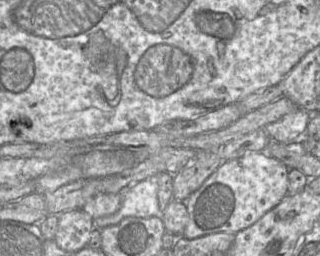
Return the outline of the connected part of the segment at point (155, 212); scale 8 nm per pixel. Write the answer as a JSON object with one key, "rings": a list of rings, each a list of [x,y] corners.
{"rings":[[[148,178],[129,186],[122,192],[122,204],[112,215],[93,219],[94,228],[103,229],[118,224],[126,217],[161,217],[155,178]]]}

